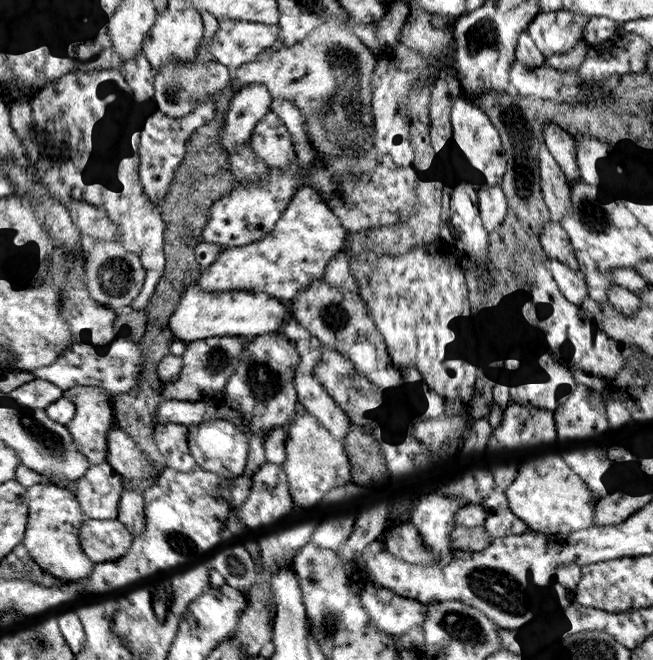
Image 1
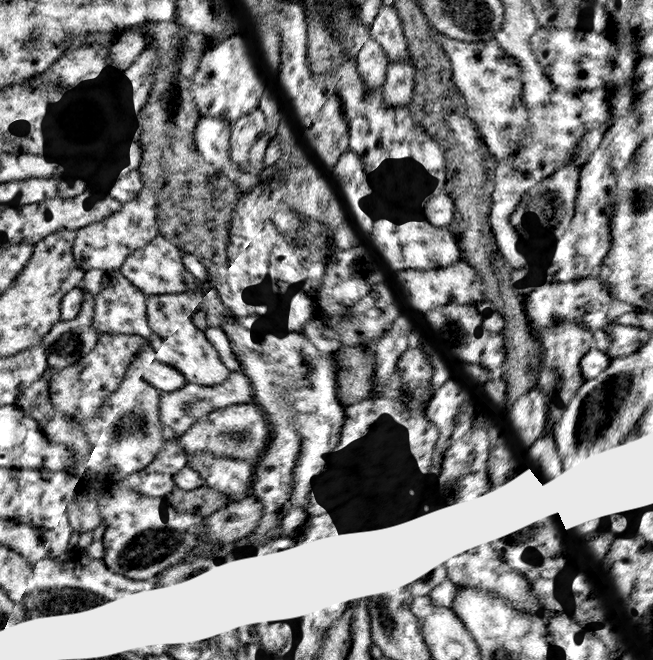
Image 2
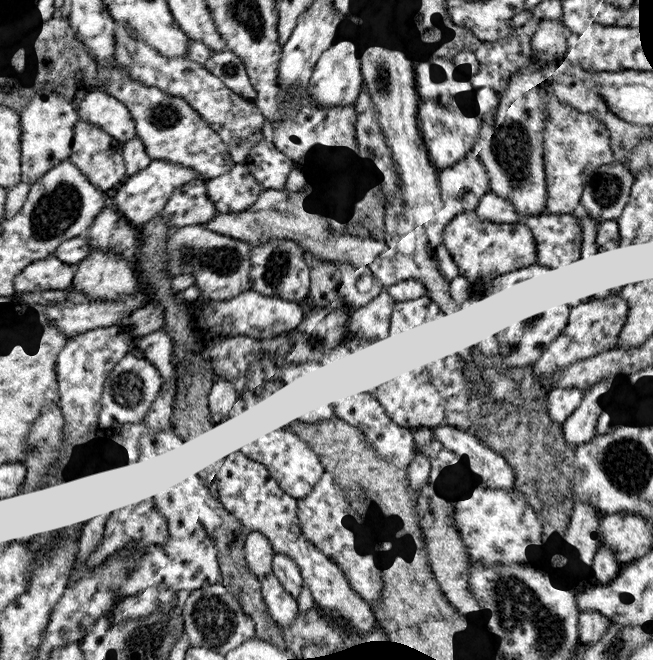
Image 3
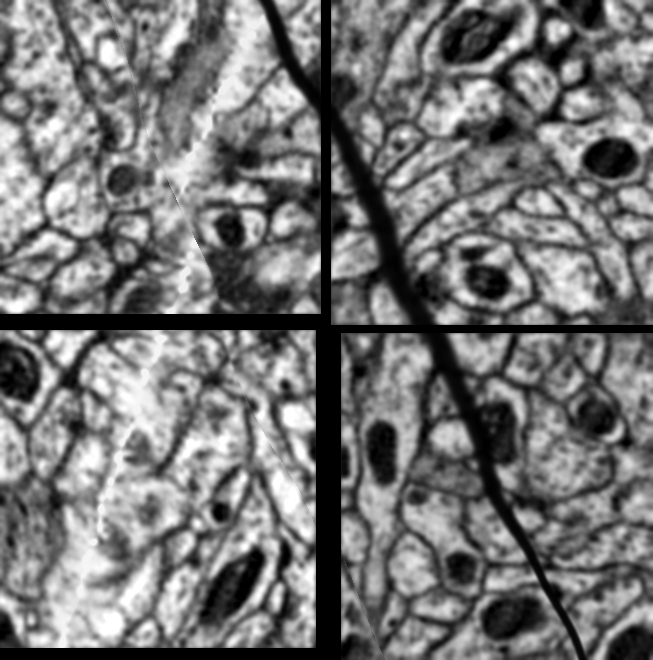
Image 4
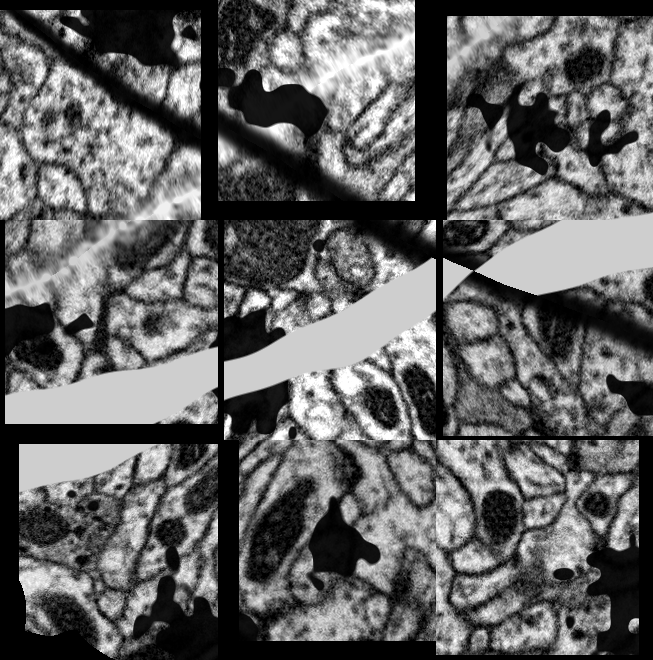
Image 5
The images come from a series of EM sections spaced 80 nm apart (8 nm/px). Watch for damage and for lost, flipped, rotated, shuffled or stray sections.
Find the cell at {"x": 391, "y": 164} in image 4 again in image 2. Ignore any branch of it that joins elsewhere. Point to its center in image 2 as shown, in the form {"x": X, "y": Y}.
{"x": 248, "y": 146}

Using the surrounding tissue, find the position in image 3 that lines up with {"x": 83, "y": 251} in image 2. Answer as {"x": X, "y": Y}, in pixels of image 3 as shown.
{"x": 610, "y": 319}

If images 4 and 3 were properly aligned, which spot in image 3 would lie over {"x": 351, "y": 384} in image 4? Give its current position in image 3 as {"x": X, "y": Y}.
{"x": 363, "y": 141}

